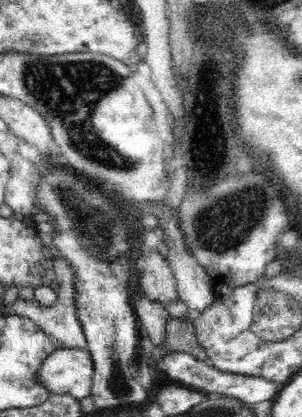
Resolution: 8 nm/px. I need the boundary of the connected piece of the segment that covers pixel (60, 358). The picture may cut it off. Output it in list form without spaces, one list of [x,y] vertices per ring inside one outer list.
[[[80,347],[77,349],[57,348],[49,354],[47,359],[43,360],[34,378],[51,394],[70,395],[80,400],[90,395],[93,374],[93,360],[86,347],[83,349]]]

